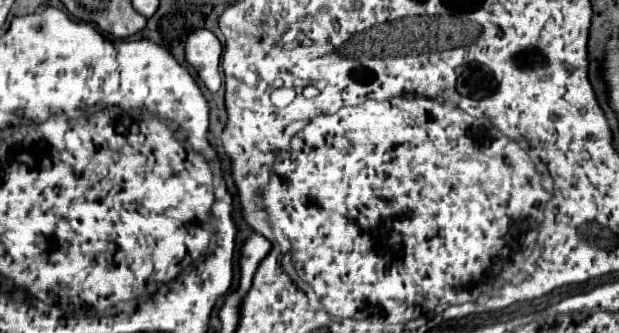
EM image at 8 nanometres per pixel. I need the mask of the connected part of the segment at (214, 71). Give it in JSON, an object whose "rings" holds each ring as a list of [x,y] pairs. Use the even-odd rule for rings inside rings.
{"rings":[[[194,29],[184,47],[184,57],[188,65],[198,73],[202,83],[208,87],[210,93],[216,93],[220,89],[222,77],[220,77],[220,53],[222,45],[218,37],[208,29]]]}

